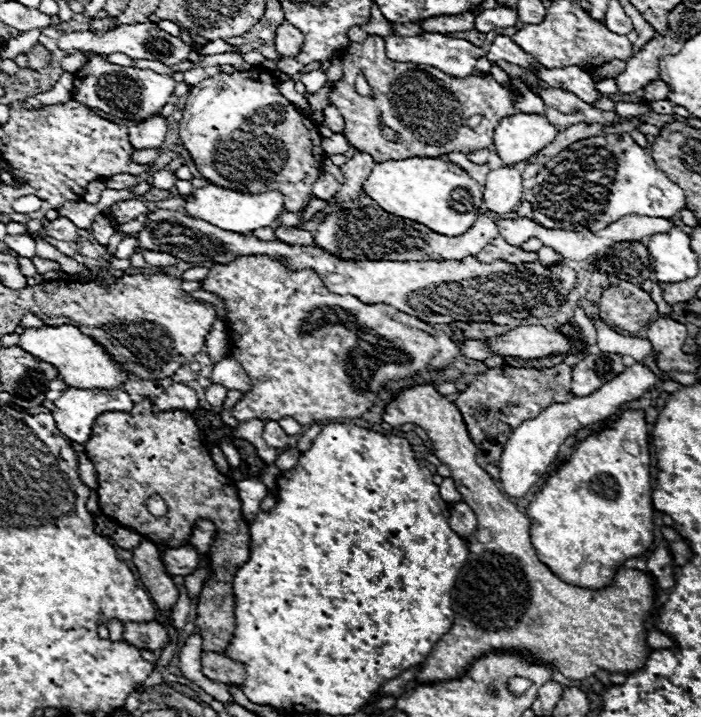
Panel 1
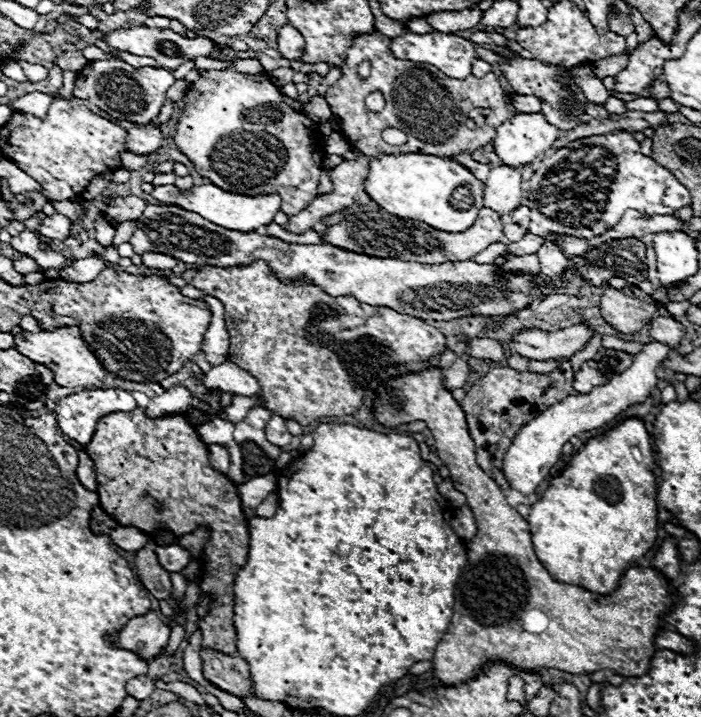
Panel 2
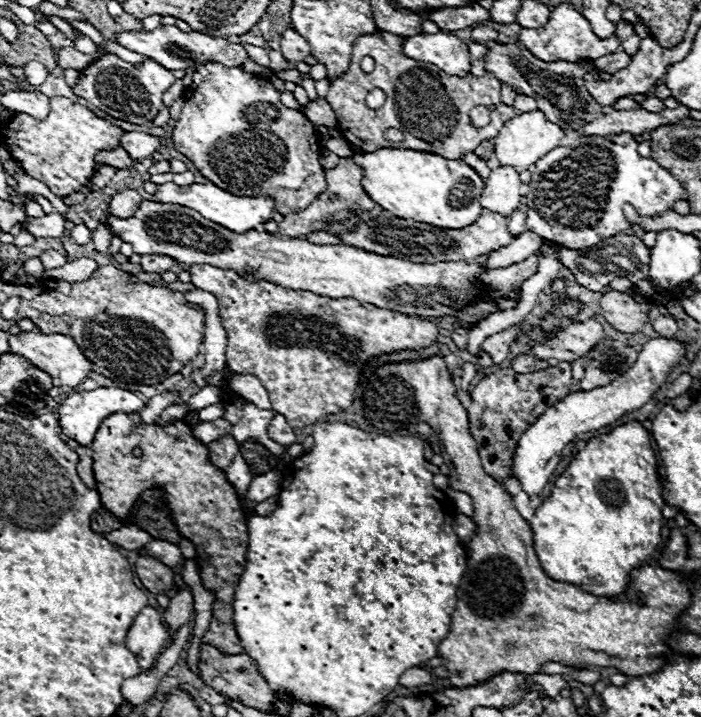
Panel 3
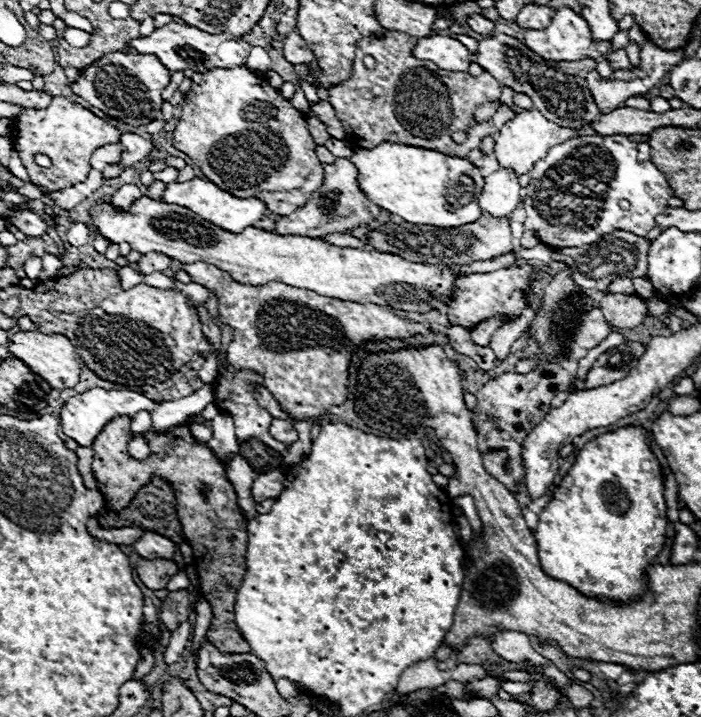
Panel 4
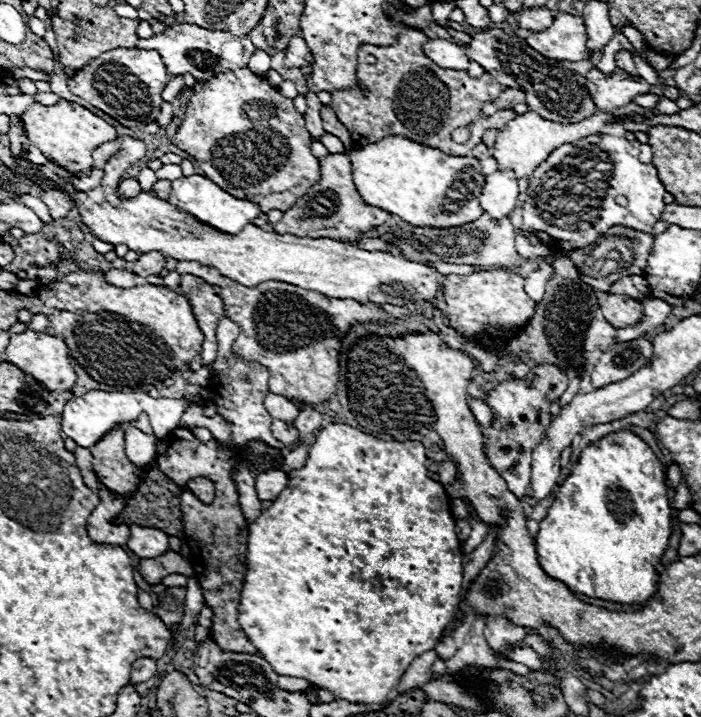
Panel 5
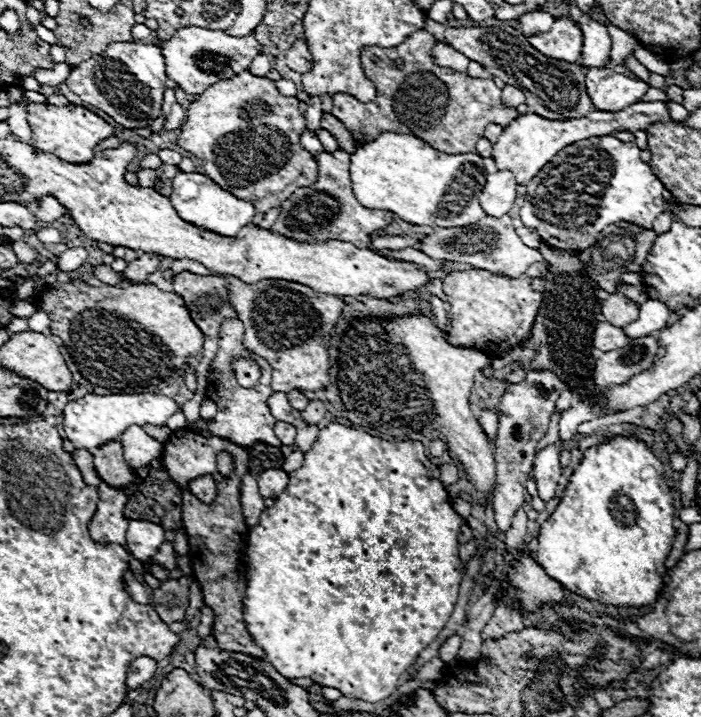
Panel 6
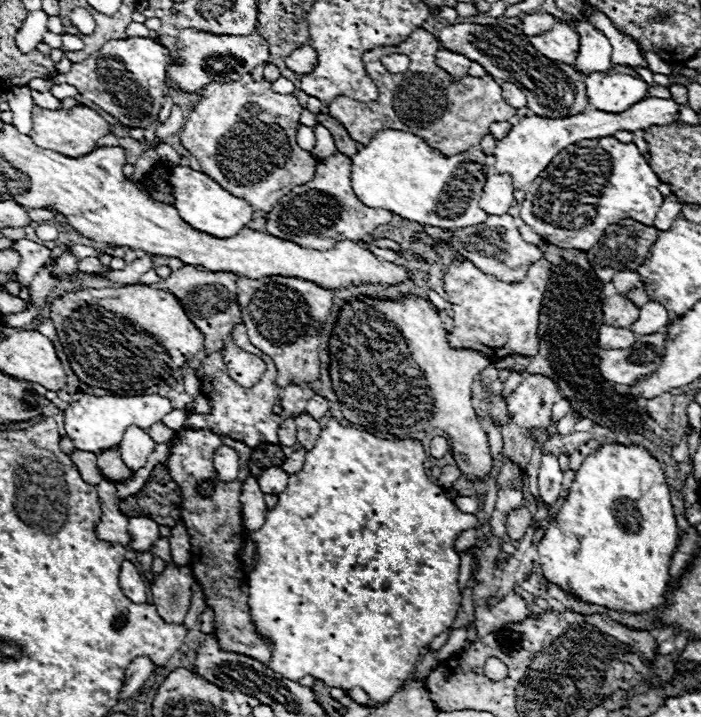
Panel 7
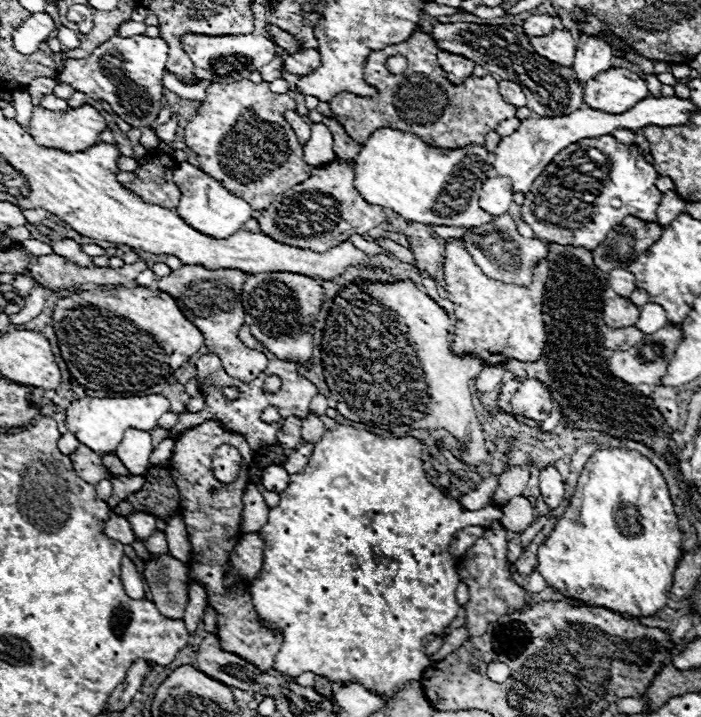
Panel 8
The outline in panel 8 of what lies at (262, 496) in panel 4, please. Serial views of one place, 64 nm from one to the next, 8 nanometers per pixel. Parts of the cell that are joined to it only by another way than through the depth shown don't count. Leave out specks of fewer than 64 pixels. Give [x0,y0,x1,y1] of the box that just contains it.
[262,464,290,492]

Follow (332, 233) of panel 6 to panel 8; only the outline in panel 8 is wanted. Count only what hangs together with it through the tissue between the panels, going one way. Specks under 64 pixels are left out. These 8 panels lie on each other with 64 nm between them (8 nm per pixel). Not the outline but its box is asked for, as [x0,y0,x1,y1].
[256,158,386,252]

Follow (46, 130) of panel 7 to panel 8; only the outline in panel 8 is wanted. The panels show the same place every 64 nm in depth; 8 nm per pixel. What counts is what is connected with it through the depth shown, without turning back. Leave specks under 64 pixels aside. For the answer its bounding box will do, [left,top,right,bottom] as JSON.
[28,104,106,152]

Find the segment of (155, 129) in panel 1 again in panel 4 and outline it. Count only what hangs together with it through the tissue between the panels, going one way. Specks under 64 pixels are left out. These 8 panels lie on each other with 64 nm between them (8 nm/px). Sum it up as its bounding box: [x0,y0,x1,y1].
[120,132,152,160]

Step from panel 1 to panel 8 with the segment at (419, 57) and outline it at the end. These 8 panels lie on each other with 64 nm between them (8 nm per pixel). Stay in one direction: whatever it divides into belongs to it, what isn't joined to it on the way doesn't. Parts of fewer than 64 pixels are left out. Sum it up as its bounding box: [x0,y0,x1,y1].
[438,50,476,82]

